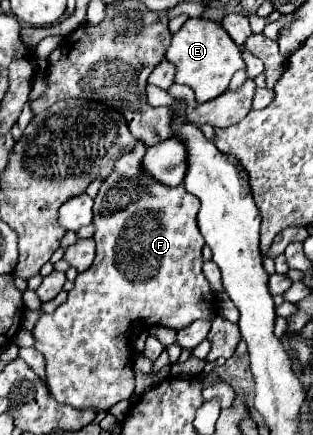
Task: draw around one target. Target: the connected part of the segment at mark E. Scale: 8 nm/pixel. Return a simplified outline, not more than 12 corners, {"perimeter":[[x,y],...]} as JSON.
{"perimeter":[[188,19],[166,51],[176,83],[204,103],[246,69],[210,19]]}

